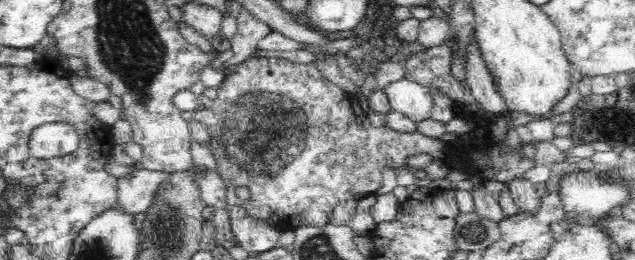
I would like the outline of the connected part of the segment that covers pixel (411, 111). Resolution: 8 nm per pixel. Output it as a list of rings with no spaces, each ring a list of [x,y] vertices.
[[[403,78],[386,85],[383,90],[387,94],[392,111],[416,122],[431,117],[433,96],[428,87]]]

